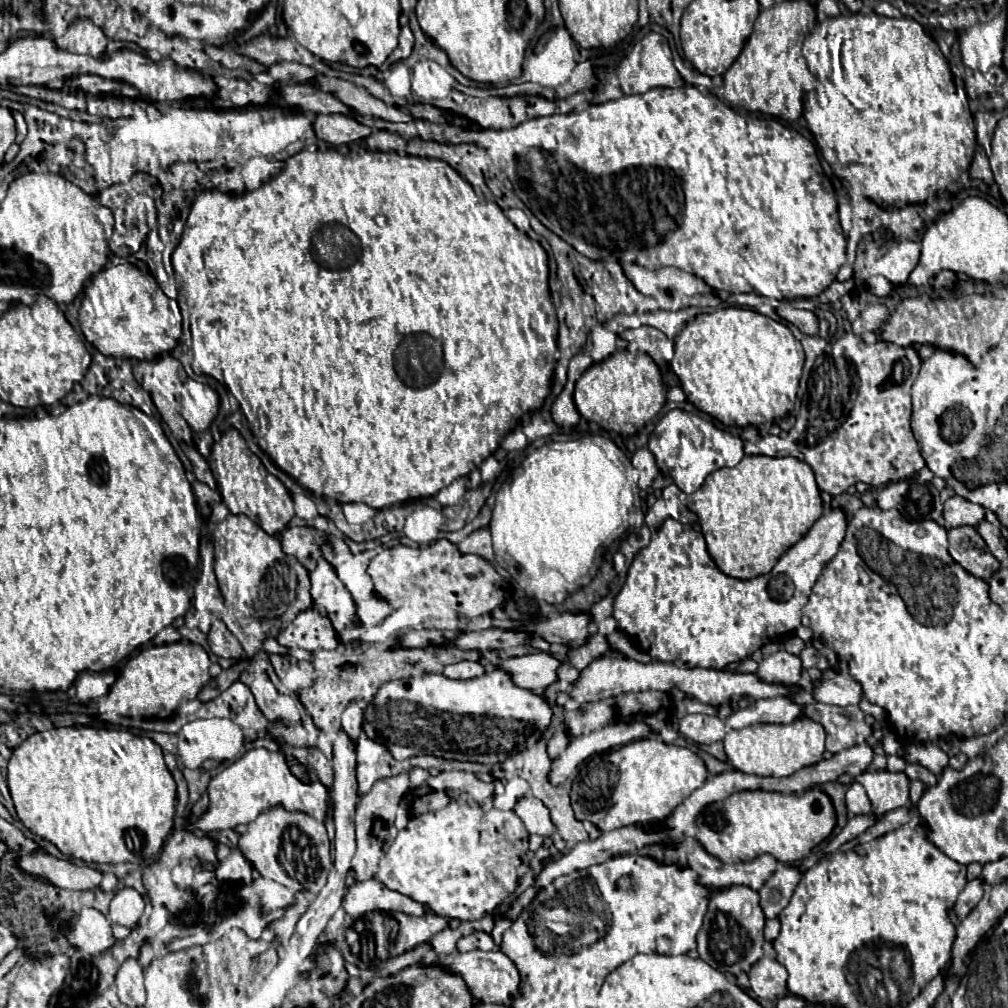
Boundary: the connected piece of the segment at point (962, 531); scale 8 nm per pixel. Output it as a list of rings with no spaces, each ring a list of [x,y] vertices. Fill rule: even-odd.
[[[972,527],[950,529],[948,539],[950,539],[948,551],[954,555],[956,563],[960,563],[968,573],[986,581],[994,575],[994,571],[1000,569],[1000,563],[986,549],[976,529]]]

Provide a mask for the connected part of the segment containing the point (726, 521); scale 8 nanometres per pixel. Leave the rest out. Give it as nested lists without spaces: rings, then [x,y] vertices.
[[[746,455],[734,469],[714,471],[704,487],[688,497],[688,509],[700,519],[700,527],[708,545],[708,553],[716,565],[732,579],[756,579],[774,567],[778,557],[798,543],[818,517],[822,517],[822,497],[812,469],[794,457]]]

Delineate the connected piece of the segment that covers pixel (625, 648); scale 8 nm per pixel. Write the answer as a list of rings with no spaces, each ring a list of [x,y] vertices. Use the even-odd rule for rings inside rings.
[[[612,633],[612,635],[608,635],[608,639],[610,639],[610,645],[612,645],[612,649],[614,651],[618,651],[618,653],[622,653],[624,657],[630,657],[630,659],[634,659],[634,661],[642,661],[642,663],[648,663],[650,661],[650,655],[648,653],[640,653],[632,643],[630,643],[630,639],[624,635],[624,633]]]

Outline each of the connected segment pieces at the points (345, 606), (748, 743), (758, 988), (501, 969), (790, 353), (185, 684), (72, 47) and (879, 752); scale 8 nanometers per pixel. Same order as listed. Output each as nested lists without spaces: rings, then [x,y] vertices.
[[[326,561],[318,563],[314,573],[310,573],[310,581],[312,581],[310,593],[312,593],[314,605],[326,609],[332,621],[332,627],[336,631],[350,629],[358,623],[356,605],[350,593],[346,591],[346,587],[342,585],[342,581],[336,577],[336,573]]]
[[[802,717],[792,725],[752,725],[744,729],[730,729],[724,737],[724,751],[736,771],[758,777],[788,777],[804,767],[816,765],[824,759],[826,731],[820,723]]]
[[[762,957],[748,971],[750,991],[758,999],[778,999],[778,997],[786,995],[788,993],[786,979],[788,979],[786,969],[778,961],[768,959],[768,957]]]
[[[494,947],[492,951],[468,951],[468,953],[454,953],[450,959],[438,959],[434,963],[448,965],[452,971],[460,973],[466,985],[470,985],[470,991],[474,997],[482,999],[484,1003],[496,1003],[496,1005],[512,1005],[520,991],[520,973],[518,969]]]
[[[726,307],[712,313],[700,313],[684,325],[682,333],[676,337],[676,353],[670,361],[670,367],[678,377],[688,401],[696,409],[708,413],[728,427],[748,427],[758,425],[758,415],[762,415],[766,423],[772,423],[774,419],[792,411],[804,359],[806,357],[800,341],[784,323],[746,307]]]
[[[179,641],[144,647],[126,663],[122,675],[106,695],[106,701],[110,709],[122,717],[166,719],[184,699],[198,697],[202,687],[210,681],[210,665],[210,655],[190,643]]]
[[[82,19],[78,23],[70,23],[56,45],[66,51],[86,51],[90,57],[102,57],[106,53],[108,39],[104,37],[100,27],[96,27],[88,19]]]
[[[882,745],[873,746],[874,757],[868,771],[878,771],[886,768],[887,755],[885,754]]]

